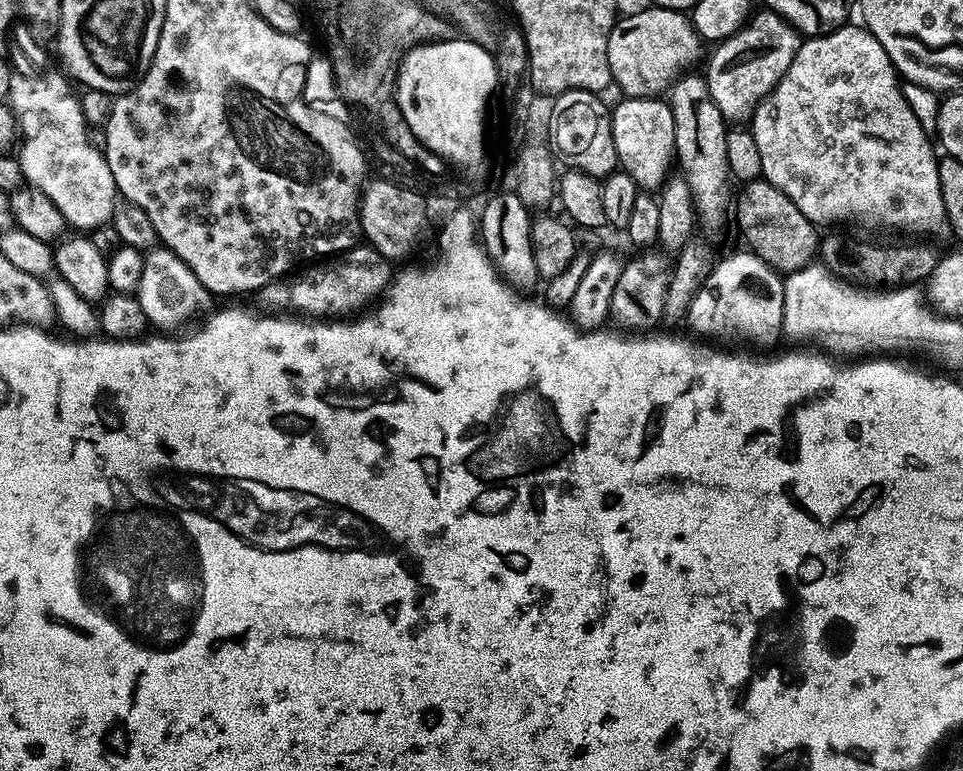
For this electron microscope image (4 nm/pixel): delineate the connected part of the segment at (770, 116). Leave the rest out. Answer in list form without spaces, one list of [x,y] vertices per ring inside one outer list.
[[[863,26],[852,27],[805,39],[776,89],[757,104],[750,127],[762,157],[763,179],[778,186],[817,226],[851,216],[869,216],[916,232],[943,229],[946,217],[938,182],[938,152],[930,133],[922,130],[922,122],[914,118],[914,110],[910,110],[900,89],[898,69],[886,50],[882,50],[882,42]]]

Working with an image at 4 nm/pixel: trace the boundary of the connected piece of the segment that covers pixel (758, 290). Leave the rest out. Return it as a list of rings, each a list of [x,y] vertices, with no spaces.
[[[751,250],[743,251],[721,255],[717,259],[704,284],[694,294],[686,320],[698,331],[695,333],[704,336],[737,332],[760,344],[770,344],[781,339],[784,327],[784,276]]]

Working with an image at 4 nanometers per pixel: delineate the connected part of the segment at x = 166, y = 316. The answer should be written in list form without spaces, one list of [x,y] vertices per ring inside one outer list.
[[[153,246],[144,252],[142,262],[142,282],[138,282],[135,298],[142,306],[145,321],[149,325],[157,324],[160,330],[176,330],[210,301],[210,293],[198,282],[194,270],[182,262],[178,254],[165,246]]]

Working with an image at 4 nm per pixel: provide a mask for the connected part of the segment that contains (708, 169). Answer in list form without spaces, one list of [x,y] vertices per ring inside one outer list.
[[[681,75],[671,86],[666,96],[666,103],[674,114],[674,153],[681,171],[692,187],[692,197],[696,203],[699,217],[706,220],[720,220],[724,211],[729,211],[728,180],[730,173],[726,162],[726,134],[729,125],[726,123],[722,110],[714,106],[714,98],[710,98],[708,81],[703,75]]]

